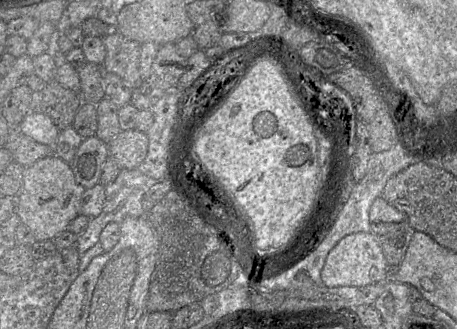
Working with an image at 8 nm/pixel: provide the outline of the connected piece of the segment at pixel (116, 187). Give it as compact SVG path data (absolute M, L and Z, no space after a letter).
M121 169L117 178L105 186L105 206L103 211L96 217L91 218L86 230L77 237L75 247L80 255L99 243L103 229L111 222L121 224L127 217L146 216L144 210L144 195L157 183L153 178L145 175L139 169Z

